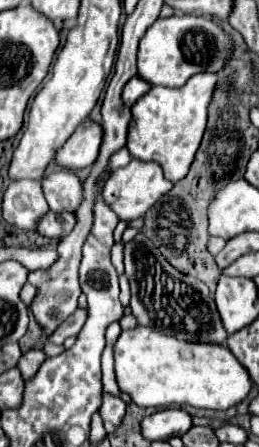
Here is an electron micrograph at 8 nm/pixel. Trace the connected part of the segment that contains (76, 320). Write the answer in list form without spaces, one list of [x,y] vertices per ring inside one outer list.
[[[77,309],[73,315],[69,315],[69,317],[49,335],[49,341],[55,343],[55,345],[63,345],[63,341],[65,341],[67,337],[73,337],[73,335],[77,335],[77,333],[81,331],[85,319],[87,319],[87,311]]]

